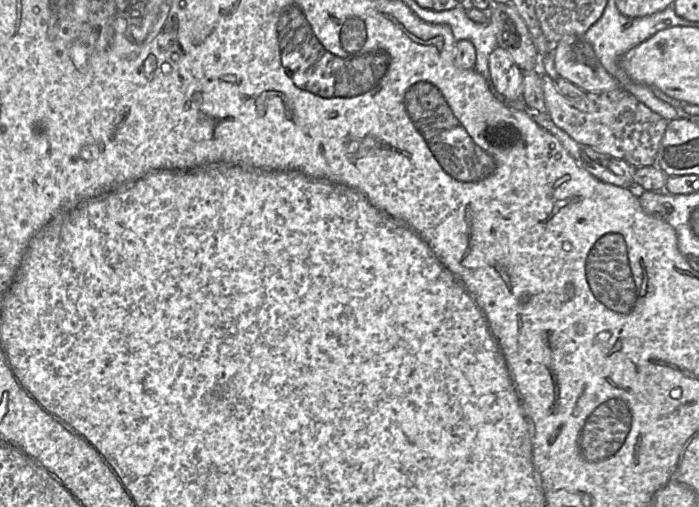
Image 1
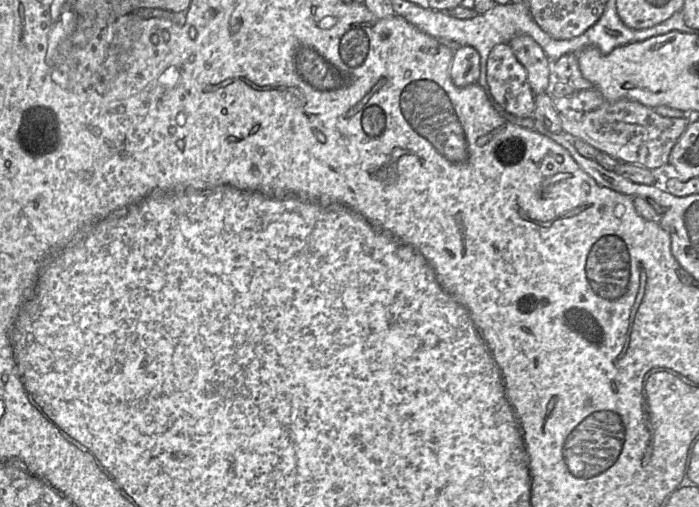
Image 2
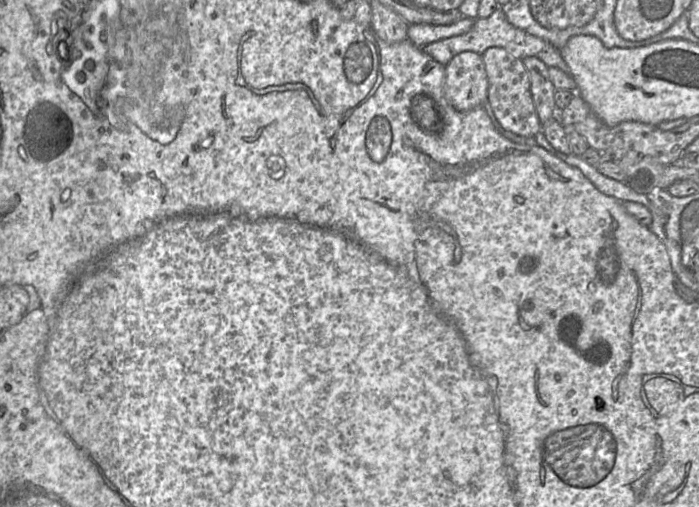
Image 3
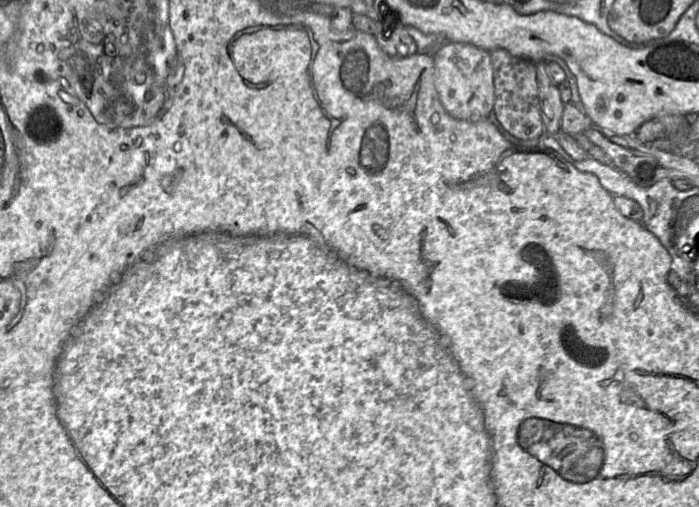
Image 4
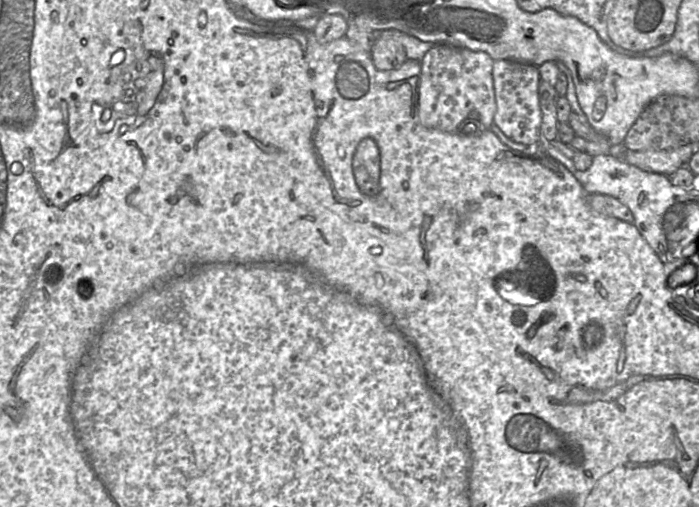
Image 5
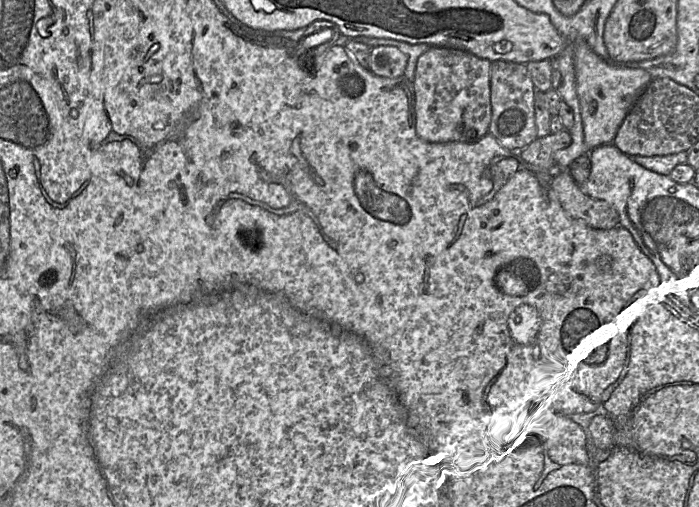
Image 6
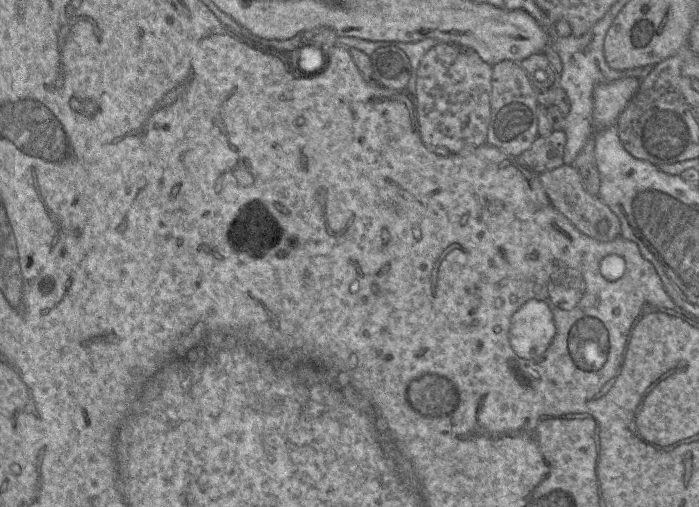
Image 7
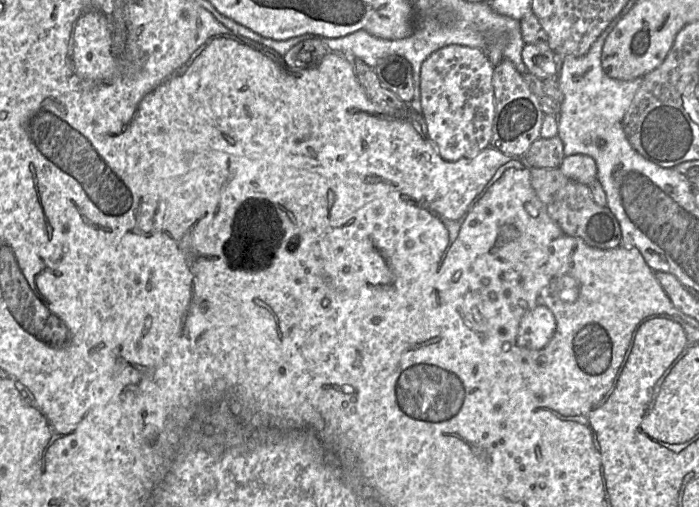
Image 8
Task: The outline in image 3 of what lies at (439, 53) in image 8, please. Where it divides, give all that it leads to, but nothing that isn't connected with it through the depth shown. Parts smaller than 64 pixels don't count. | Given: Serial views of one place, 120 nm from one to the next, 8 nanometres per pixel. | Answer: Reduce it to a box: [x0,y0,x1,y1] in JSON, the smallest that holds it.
[445,51,488,111]

